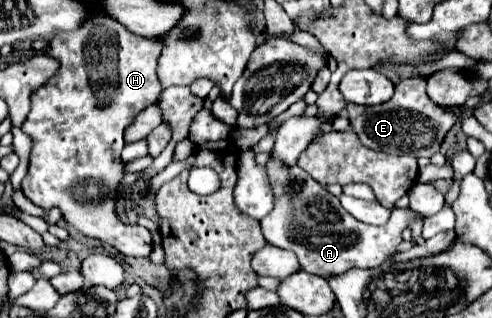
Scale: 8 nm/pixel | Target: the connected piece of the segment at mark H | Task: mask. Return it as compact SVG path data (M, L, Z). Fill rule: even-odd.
M94 16L76 32L56 34L46 56L56 58L60 62L60 68L44 86L32 92L32 106L26 122L22 124L22 130L32 138L30 166L26 178L22 180L24 196L44 210L58 208L64 222L74 226L80 234L102 240L126 256L150 256L150 232L142 226L122 224L114 214L114 206L86 206L86 202L100 204L104 200L116 200L118 192L122 190L122 178L126 174L124 162L120 158L126 144L124 130L144 108L154 104L160 96L160 84L156 82L156 62L160 50L162 46L158 40L136 36L108 16ZM92 38L110 38L106 40L106 44L110 46L90 46Z

